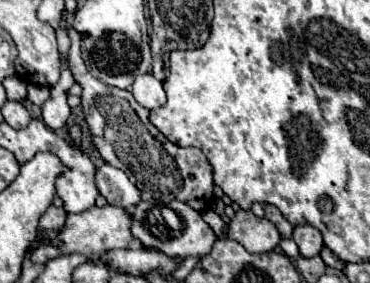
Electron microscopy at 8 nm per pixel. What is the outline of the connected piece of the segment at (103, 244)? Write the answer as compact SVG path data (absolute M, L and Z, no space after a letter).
M112 205L92 207L82 213L68 215L62 233L58 233L58 245L52 245L46 241L46 237L42 237L40 245L36 249L30 249L30 261L44 265L46 261L50 261L50 257L62 257L70 253L82 253L86 259L94 259L98 257L98 253L104 253L104 251L126 249L132 239L134 237L130 233L130 215L126 215L124 209L112 207Z

